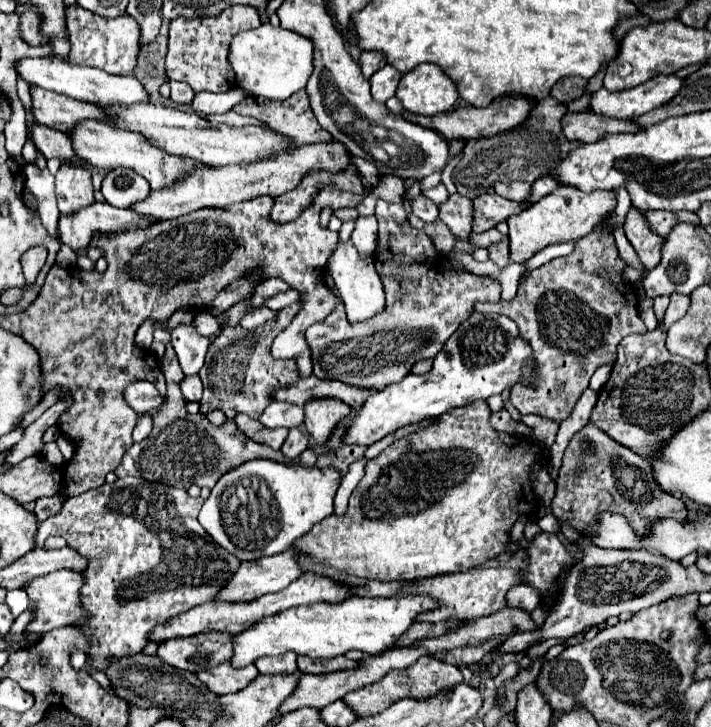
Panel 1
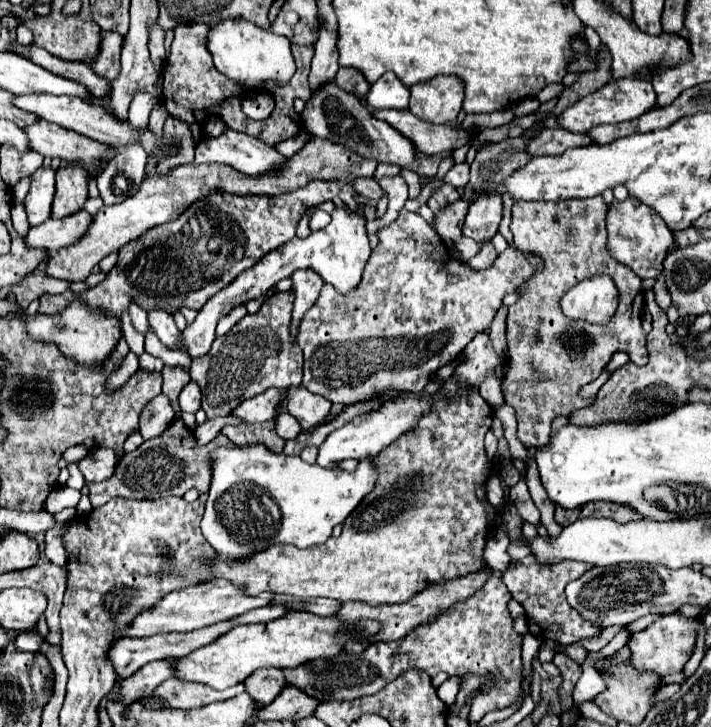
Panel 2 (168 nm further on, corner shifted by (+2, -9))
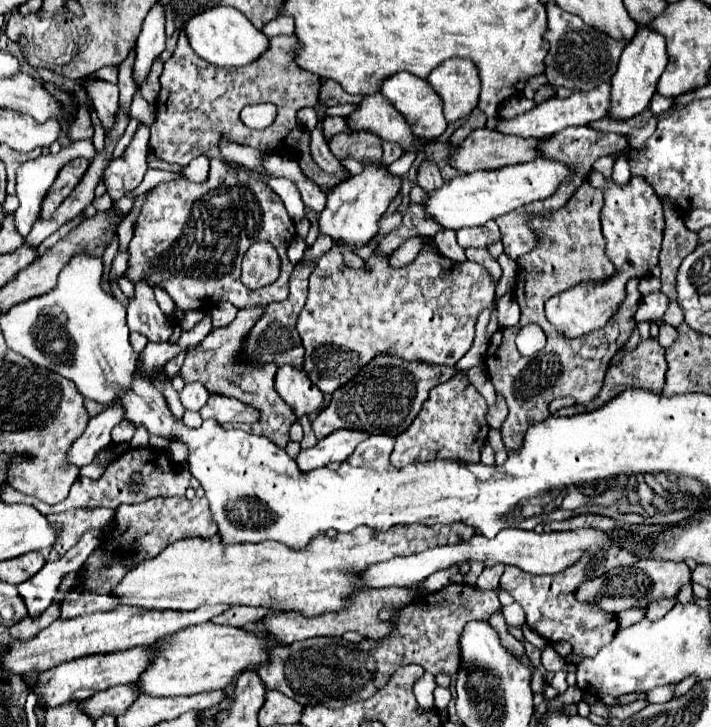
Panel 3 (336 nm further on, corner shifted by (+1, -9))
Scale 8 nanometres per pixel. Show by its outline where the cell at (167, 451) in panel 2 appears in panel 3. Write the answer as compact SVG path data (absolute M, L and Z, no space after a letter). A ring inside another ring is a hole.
M129 449L125 451L123 455L119 455L103 473L103 477L99 481L91 481L87 477L79 477L73 487L71 487L71 493L67 495L67 499L63 503L57 503L57 505L47 505L35 497L29 495L23 495L19 491L15 491L11 485L3 489L3 495L1 495L1 501L3 503L27 503L32 505L43 515L47 513L63 513L67 509L75 509L75 507L111 507L111 509L117 509L119 505L123 503L143 503L147 499L153 499L153 497L169 497L169 495L185 495L187 487L193 487L197 489L199 487L199 481L187 471L187 467L183 467L181 473L177 473L173 467L171 467L171 461L169 461L169 455L165 451L159 451L159 449Z

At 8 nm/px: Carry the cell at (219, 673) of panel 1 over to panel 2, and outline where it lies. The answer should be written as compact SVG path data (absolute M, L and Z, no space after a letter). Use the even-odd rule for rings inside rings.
M168 679L166 683L160 683L158 689L154 691L154 695L162 697L164 707L172 707L172 709L192 709L192 707L204 707L208 703L216 703L216 701L226 701L230 697L236 697L244 691L244 683L238 683L230 689L224 691L216 691L208 685L202 683L194 683L194 681L182 681L182 679Z

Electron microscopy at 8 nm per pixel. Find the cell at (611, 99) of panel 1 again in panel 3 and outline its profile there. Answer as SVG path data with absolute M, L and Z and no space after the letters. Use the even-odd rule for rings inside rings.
M601 83L599 87L595 87L593 91L589 93L571 93L567 99L547 99L545 103L539 103L535 105L531 111L527 113L521 113L513 119L497 119L497 125L495 125L495 131L503 133L503 135L517 135L517 137L535 137L535 139L541 139L541 137L547 137L547 135L553 135L555 131L561 131L565 127L573 127L573 125L587 125L591 121L597 121L597 119L603 119L607 117L607 111L609 111L609 83Z

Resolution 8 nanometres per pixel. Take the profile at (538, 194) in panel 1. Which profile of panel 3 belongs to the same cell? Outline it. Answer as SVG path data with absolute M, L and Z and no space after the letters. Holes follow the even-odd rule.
M441 229L441 231L437 231L437 233L439 233L439 235L435 235L433 241L435 241L435 245L439 247L439 251L441 251L445 257L457 261L457 263L465 261L465 249L457 245L457 241L455 241L455 231Z

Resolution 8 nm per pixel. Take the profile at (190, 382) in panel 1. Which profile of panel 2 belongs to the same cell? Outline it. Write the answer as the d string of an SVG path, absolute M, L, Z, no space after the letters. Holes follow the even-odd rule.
M190 381L190 383L182 389L178 401L180 401L180 409L182 409L182 411L186 411L186 413L196 413L196 411L200 409L200 387L198 387L194 381Z

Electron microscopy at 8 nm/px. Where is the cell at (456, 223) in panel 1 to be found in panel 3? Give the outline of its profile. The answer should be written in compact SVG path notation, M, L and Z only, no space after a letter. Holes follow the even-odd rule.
M425 159L419 165L419 171L417 171L417 183L419 183L419 187L423 187L427 191L431 191L435 187L441 187L443 185L443 177L439 173L439 167L433 161Z

